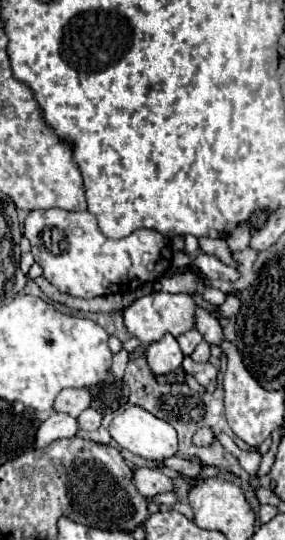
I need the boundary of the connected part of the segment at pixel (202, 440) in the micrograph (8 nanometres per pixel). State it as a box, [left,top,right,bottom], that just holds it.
[193,429,215,447]

